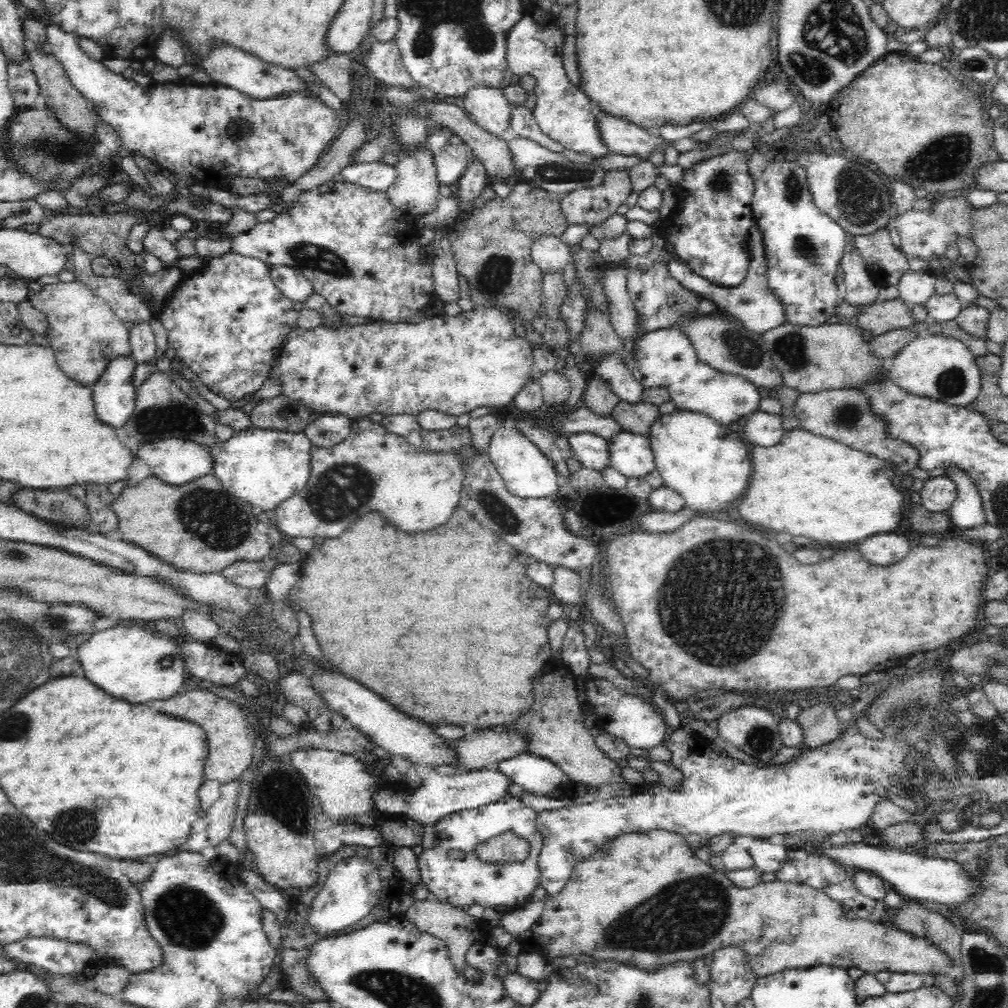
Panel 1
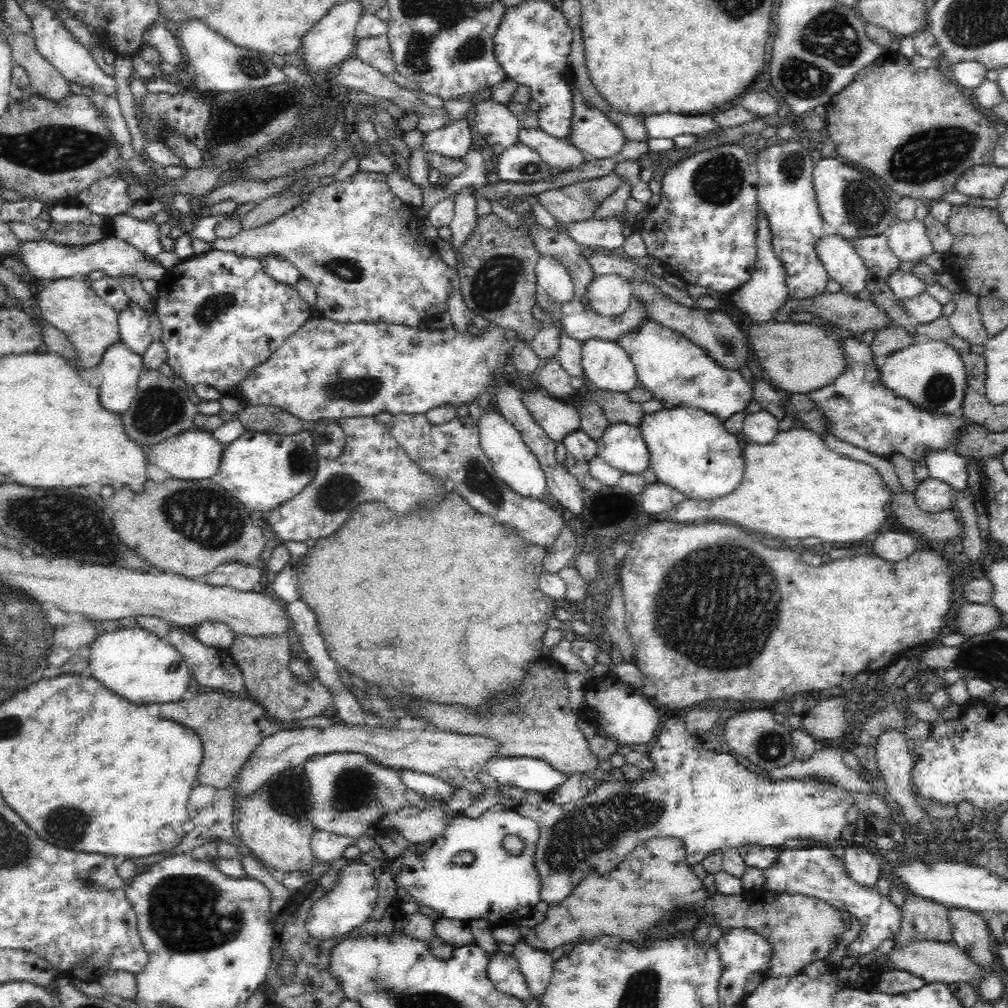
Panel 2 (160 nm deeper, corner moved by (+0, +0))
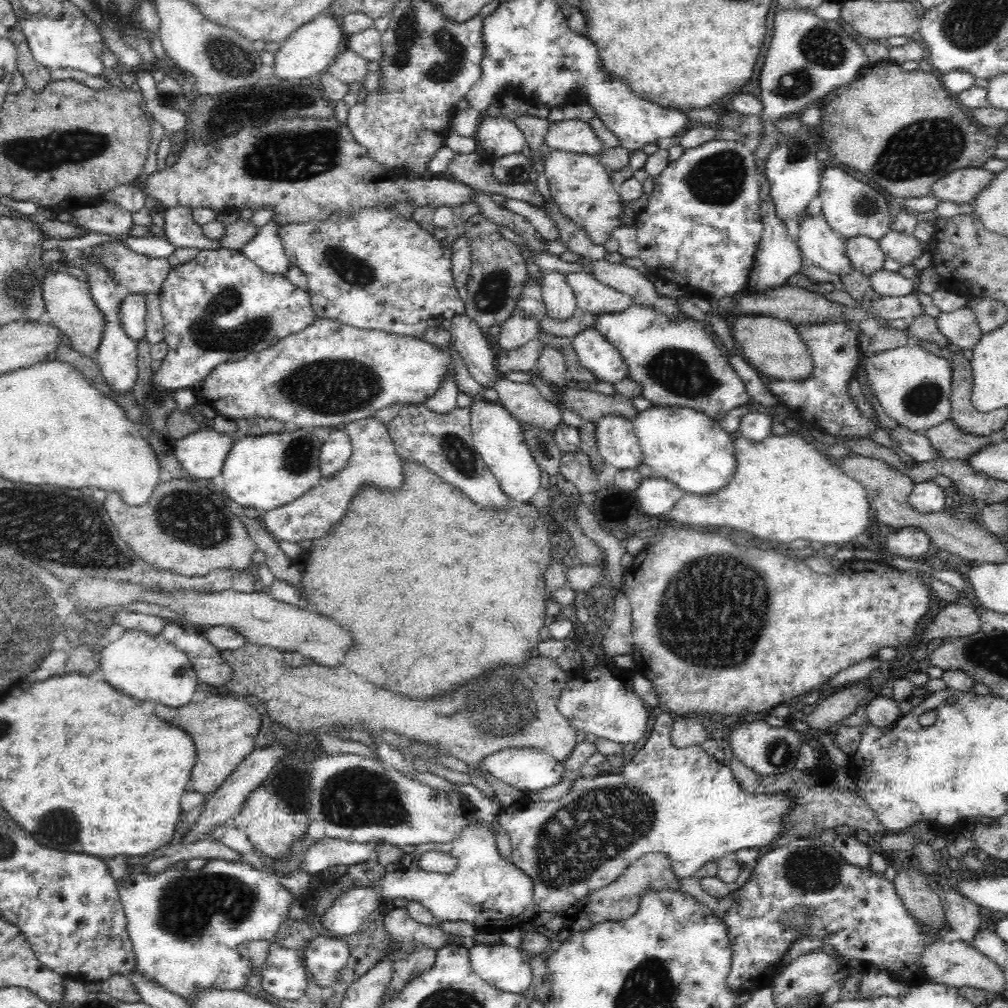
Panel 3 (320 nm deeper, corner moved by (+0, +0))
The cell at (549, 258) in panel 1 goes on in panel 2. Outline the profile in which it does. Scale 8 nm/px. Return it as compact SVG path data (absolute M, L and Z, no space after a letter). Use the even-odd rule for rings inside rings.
M539 257L535 276L538 287L558 304L566 304L574 297L574 282L569 272L554 257Z

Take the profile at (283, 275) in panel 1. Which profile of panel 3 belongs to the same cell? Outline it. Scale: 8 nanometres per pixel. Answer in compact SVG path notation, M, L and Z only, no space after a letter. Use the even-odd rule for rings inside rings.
M272 220L257 228L239 252L264 272L274 275L285 276L286 268L291 263L286 256L282 239L279 238L279 228Z

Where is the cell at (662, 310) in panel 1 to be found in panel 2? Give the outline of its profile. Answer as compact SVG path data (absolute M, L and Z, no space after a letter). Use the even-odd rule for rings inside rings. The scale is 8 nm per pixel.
M574 297L562 305L557 318L560 319L563 331L580 342L592 338L616 341L624 332L638 328L642 320L648 318L648 313L638 298L633 297L623 313L614 317L602 317Z

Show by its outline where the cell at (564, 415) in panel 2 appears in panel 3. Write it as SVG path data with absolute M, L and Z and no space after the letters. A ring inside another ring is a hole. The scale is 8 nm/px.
M499 376L483 388L496 390L503 407L524 426L539 426L552 433L563 420L560 409L552 405L532 383L519 383Z

